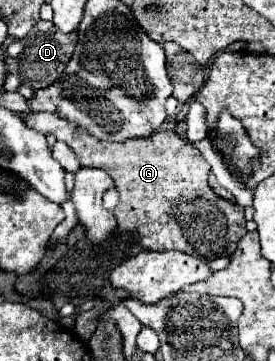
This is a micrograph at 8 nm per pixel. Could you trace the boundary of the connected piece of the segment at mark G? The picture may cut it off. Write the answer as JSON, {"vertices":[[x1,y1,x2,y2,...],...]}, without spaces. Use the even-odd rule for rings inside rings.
{"vertices":[[24,112,20,116,28,128,46,136,54,134,56,140,72,146,82,166,102,168,112,176,120,194,120,204,114,208,118,232,138,234,144,250,182,250,202,258,218,258,234,254,240,238,246,236,244,210,220,198,208,186,210,164,174,130,158,130,148,138,106,144,92,140,92,136,84,132,74,132,72,124,66,124,66,120,54,114]]}

